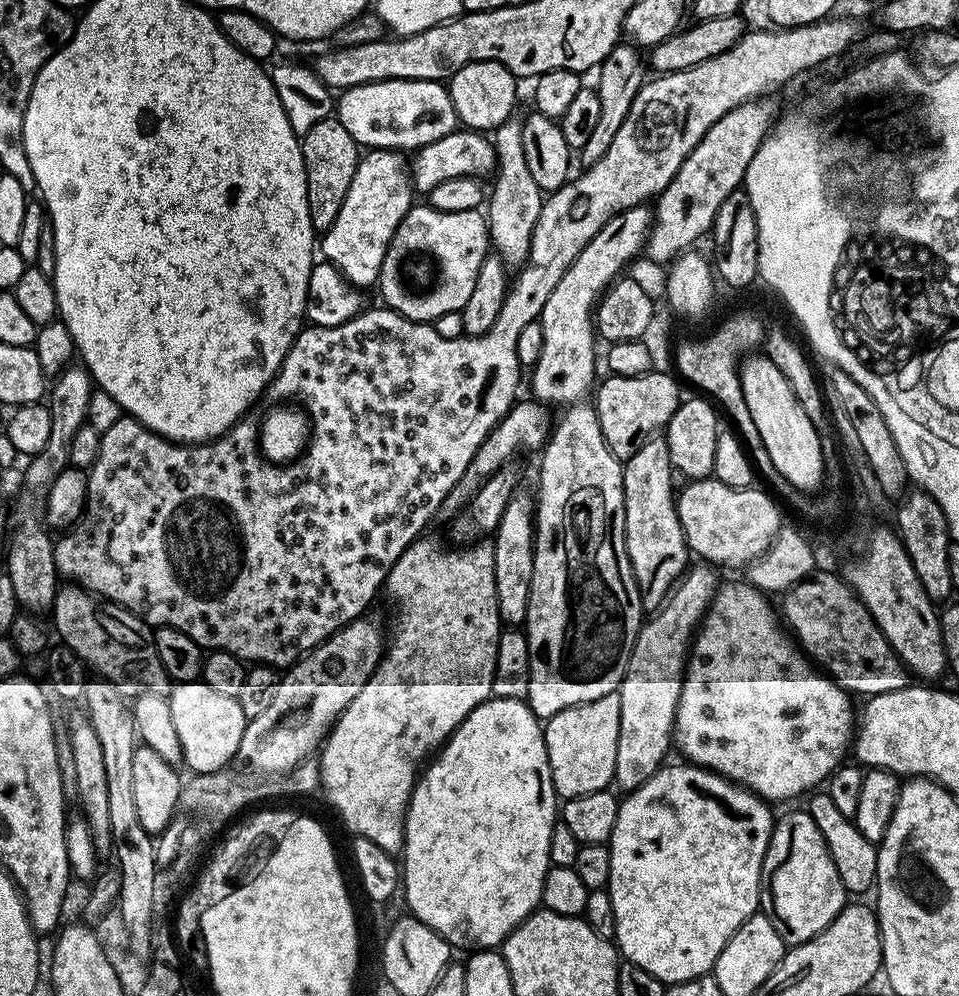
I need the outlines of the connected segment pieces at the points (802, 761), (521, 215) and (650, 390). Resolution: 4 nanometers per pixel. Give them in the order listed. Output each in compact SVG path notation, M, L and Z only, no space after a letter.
M741 582L741 584L721 583L716 589L712 603L708 605L708 610L700 621L700 627L694 633L694 639L690 645L688 662L684 669L684 685L682 694L678 698L678 710L676 711L676 721L672 727L675 747L680 748L680 752L685 761L691 762L697 768L706 768L710 772L717 772L720 776L725 776L733 784L741 784L743 788L748 788L755 796L775 802L775 800L792 800L795 796L803 797L811 793L817 786L823 785L828 777L840 767L844 756L849 755L854 744L854 733L858 723L857 709L852 709L853 697L845 692L831 675L825 674L813 661L804 655L799 643L782 627L781 617L772 609L772 604L767 595L755 588L754 585Z
M509 118L494 129L494 147L496 149L496 167L492 188L490 184L490 195L486 200L486 219L488 222L488 238L495 255L504 261L509 269L519 269L530 252L530 238L534 238L534 226L538 226L538 214L542 214L546 196L540 191L538 182L534 182L530 174L526 153L522 151L522 123L519 119Z
M653 370L634 378L609 375L608 380L599 381L594 392L596 417L604 441L621 461L630 459L651 436L657 435L676 413L676 407L682 402L682 395L680 396L680 388L676 385L677 377L672 376Z

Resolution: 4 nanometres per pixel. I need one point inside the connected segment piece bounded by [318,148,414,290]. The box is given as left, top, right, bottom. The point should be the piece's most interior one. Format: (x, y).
(380, 195)

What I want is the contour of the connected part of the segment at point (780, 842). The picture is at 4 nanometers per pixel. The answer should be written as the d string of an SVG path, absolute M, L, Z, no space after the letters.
M800 810L800 812L788 812L784 817L777 819L772 826L772 837L768 843L768 849L764 855L764 875L760 881L760 908L765 913L771 914L775 921L777 928L780 929L780 937L784 939L785 945L795 946L813 940L822 930L826 930L826 926L830 926L830 922L834 922L836 915L844 909L846 903L846 893L842 886L842 878L838 878L838 870L834 870L834 862L828 853L826 842L822 838L822 830L818 830L818 826L814 822L814 818L810 818L807 810Z

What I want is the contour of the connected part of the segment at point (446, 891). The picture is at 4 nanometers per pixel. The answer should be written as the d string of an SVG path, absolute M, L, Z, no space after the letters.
M490 698L485 704L479 704L457 726L452 737L445 742L444 747L435 753L431 763L421 771L412 791L412 797L408 803L406 822L404 823L404 850L402 853L402 896L404 892L402 900L407 911L420 919L426 926L430 926L430 930L434 930L443 940L448 941L453 949L492 950L503 945L504 939L527 916L541 907L542 882L546 882L546 874L550 867L548 859L550 854L550 834L557 823L558 797L552 781L552 771L548 761L541 717L535 716L532 709L522 700Z

